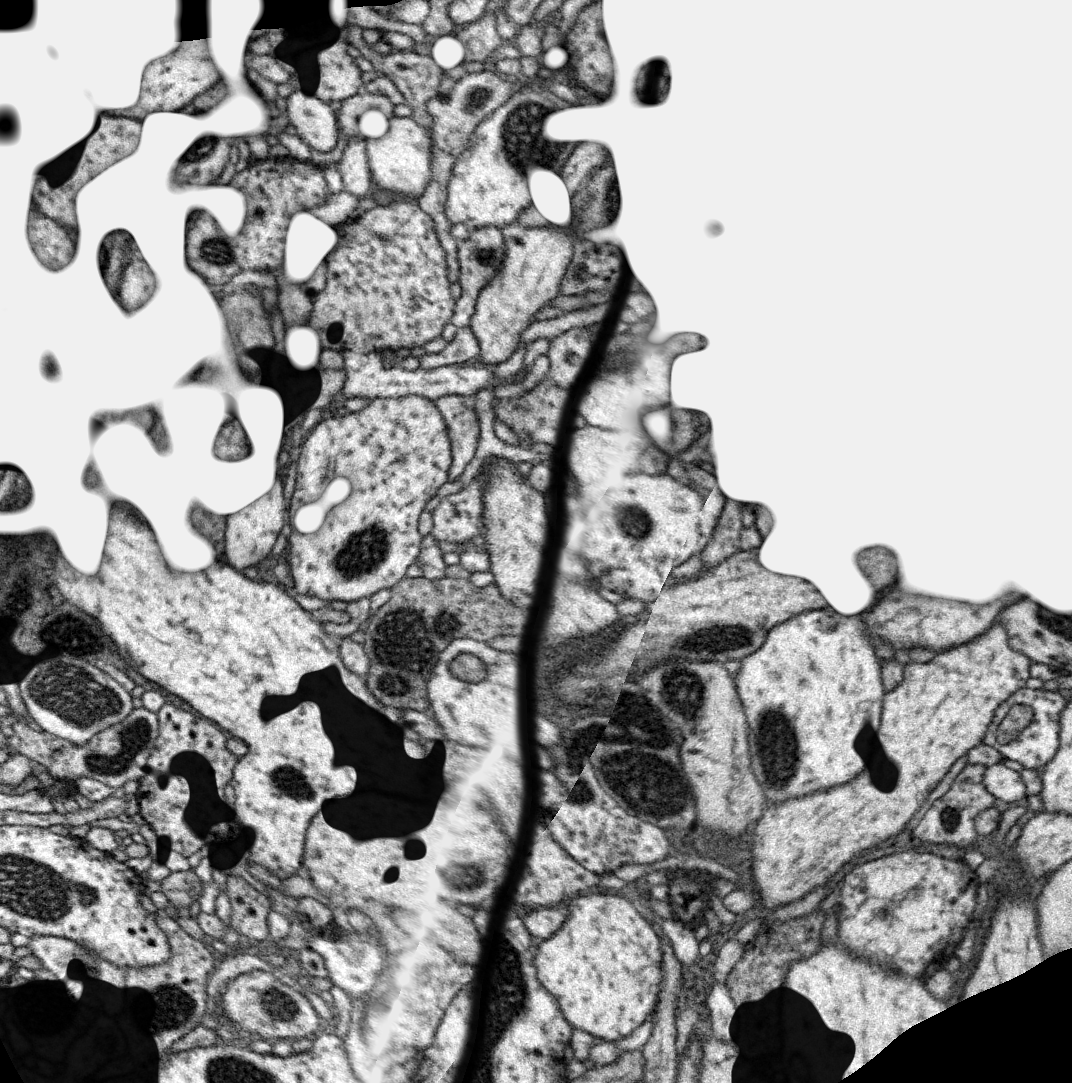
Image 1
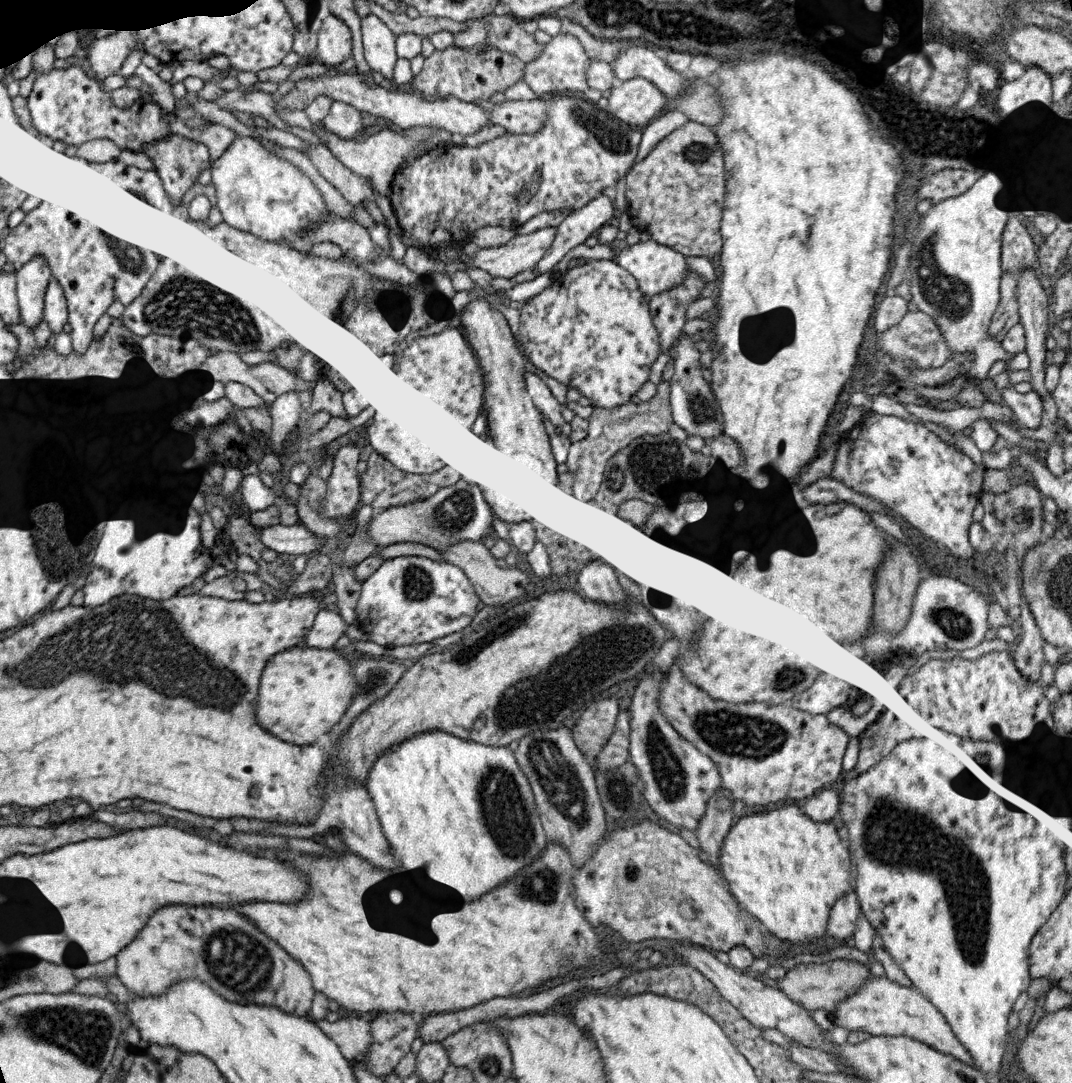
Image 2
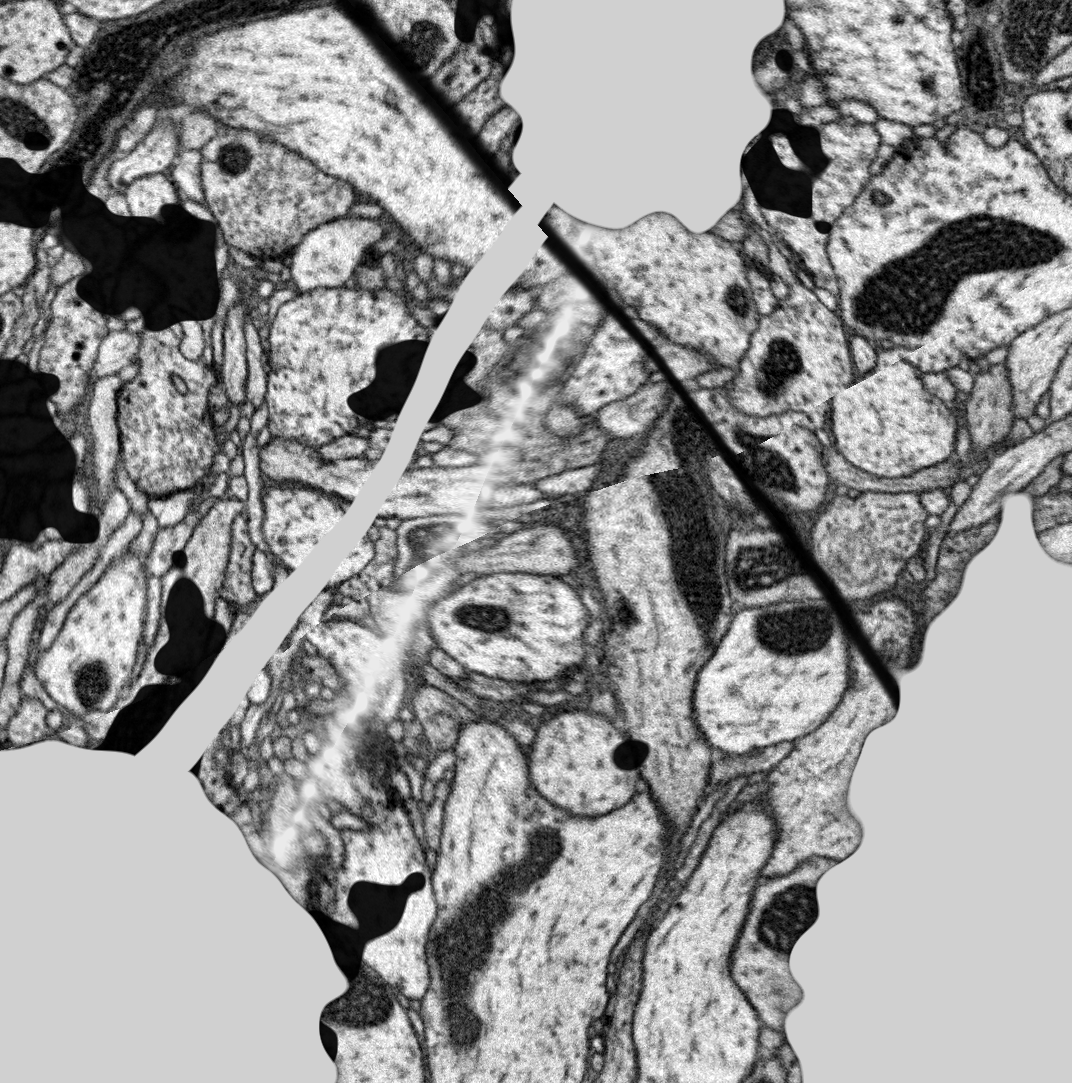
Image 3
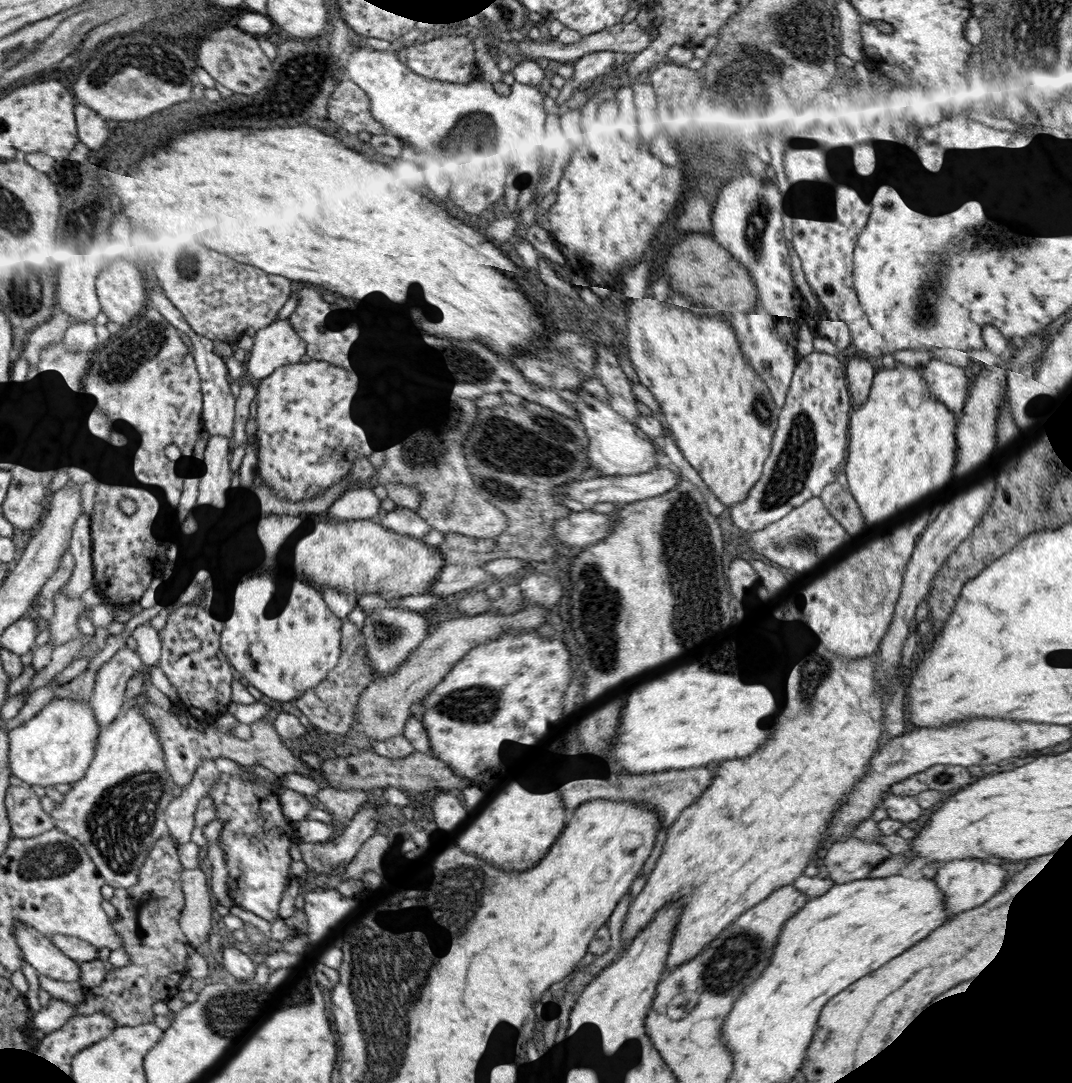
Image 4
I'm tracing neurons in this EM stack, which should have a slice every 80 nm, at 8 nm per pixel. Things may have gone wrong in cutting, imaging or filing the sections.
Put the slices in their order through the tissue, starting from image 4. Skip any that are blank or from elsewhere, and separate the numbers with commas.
4, 2, 3, 1

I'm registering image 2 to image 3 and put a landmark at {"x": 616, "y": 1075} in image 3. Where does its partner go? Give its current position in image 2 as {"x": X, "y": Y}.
{"x": 30, "y": 842}

